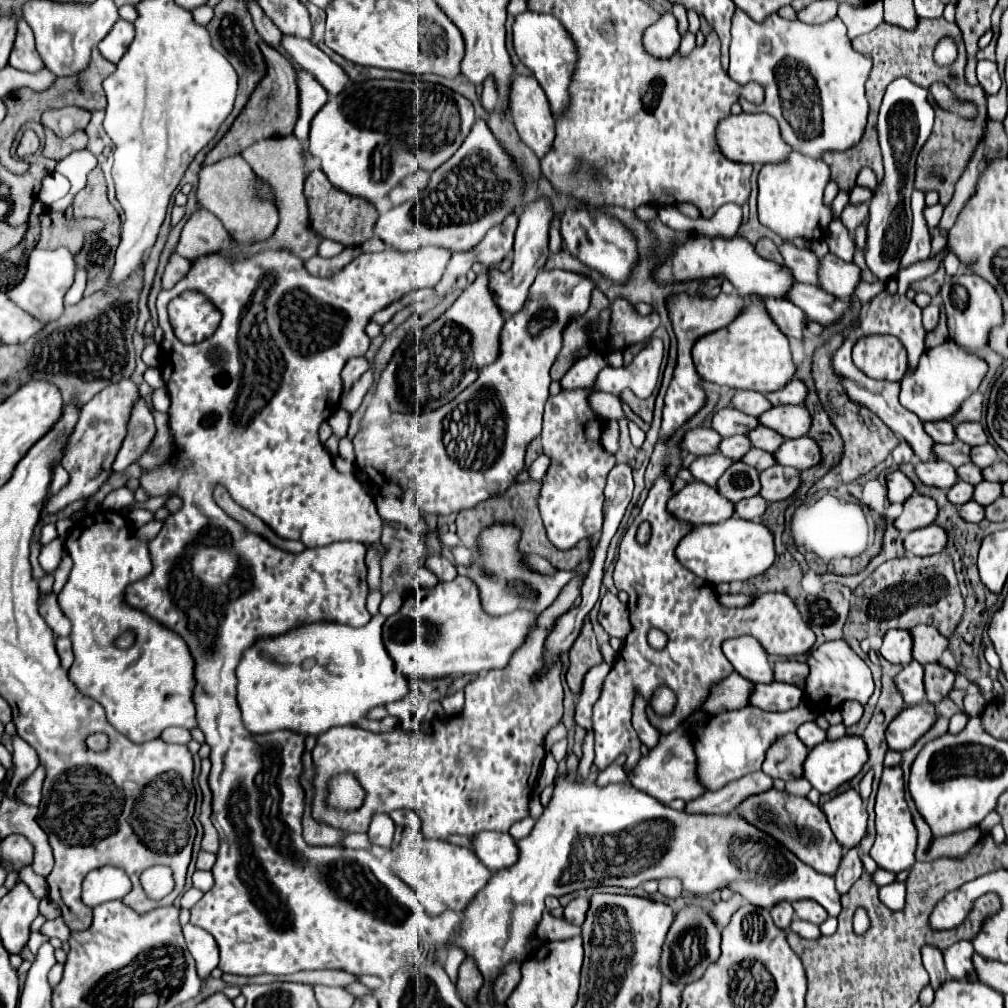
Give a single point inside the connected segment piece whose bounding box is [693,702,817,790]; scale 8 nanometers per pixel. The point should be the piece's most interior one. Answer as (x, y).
(732, 744)

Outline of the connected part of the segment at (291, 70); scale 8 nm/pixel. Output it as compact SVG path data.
M259 42L259 48L263 52L265 64L267 64L267 74L263 76L254 90L249 96L245 108L241 110L241 114L235 118L235 122L231 124L231 128L227 130L227 134L217 142L217 146L213 150L207 152L203 166L215 164L227 156L235 156L241 154L247 146L251 146L253 142L261 140L261 138L279 138L279 136L289 136L293 134L295 122L299 118L299 88L297 88L297 70L293 66L293 62L277 48L269 46L267 42Z

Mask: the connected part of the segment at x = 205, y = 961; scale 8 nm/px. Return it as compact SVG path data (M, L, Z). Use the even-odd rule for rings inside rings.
M193 924L183 926L183 934L185 934L185 942L187 942L191 956L197 962L199 978L201 980L209 978L211 970L215 970L219 964L219 948L215 944L215 938L209 932L205 932Z

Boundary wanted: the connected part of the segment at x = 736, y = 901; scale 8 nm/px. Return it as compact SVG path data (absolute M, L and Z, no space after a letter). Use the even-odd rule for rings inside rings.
M733 896L731 900L727 900L727 902L717 902L715 906L711 906L707 912L709 912L709 916L713 918L713 922L719 926L719 928L725 928L727 924L729 924L729 918L733 916L733 912L739 908L743 904L743 898L741 896Z

